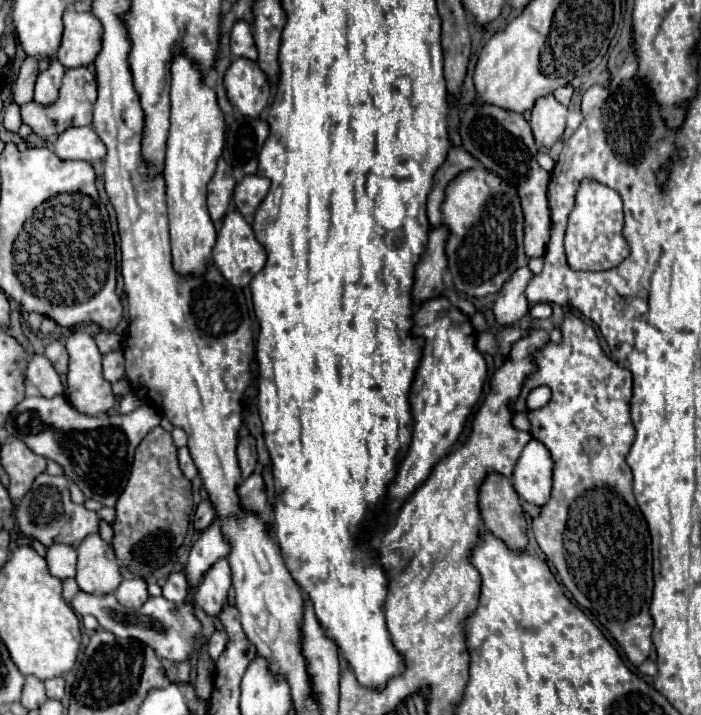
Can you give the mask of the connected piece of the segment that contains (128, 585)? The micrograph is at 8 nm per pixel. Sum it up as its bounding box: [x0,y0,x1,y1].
[113,578,149,608]

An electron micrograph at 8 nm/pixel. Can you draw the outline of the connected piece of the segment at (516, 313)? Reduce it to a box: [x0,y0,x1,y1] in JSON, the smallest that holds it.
[493,266,533,326]

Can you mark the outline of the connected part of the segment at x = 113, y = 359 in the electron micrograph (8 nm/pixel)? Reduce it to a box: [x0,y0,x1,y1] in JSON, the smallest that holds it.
[103,350,125,382]

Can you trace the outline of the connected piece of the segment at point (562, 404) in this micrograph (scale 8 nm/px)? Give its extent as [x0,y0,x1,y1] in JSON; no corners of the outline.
[513,314,653,666]

